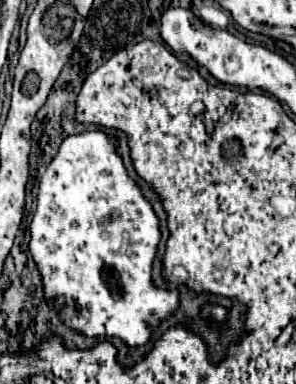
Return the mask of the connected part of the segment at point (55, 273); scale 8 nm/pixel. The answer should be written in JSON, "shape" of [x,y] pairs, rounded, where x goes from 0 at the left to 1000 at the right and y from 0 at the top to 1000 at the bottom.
{"shape":[[[291,339],[270,349],[243,349],[223,354],[196,385],[196,401],[176,411],[176,422],[162,427],[149,458],[135,464],[128,479],[128,526],[122,526],[122,557],[101,578],[101,635],[95,651],[108,661],[108,677],[142,719],[142,755],[149,755],[149,776],[155,792],[176,802],[196,802],[196,776],[223,776],[223,797],[203,807],[203,823],[216,823],[216,844],[230,854],[243,854],[250,865],[277,865],[297,880],[331,880],[331,875],[358,875],[358,880],[405,880],[426,901],[459,906],[459,901],[486,901],[507,885],[507,870],[541,849],[547,833],[574,828],[601,797],[608,797],[608,766],[601,755],[561,755],[561,750],[527,750],[514,740],[514,688],[534,656],[534,635],[541,635],[541,573],[514,542],[514,531],[493,521],[493,510],[480,505],[473,484],[426,453],[419,422],[399,401],[399,365],[365,354],[345,339]]]}

